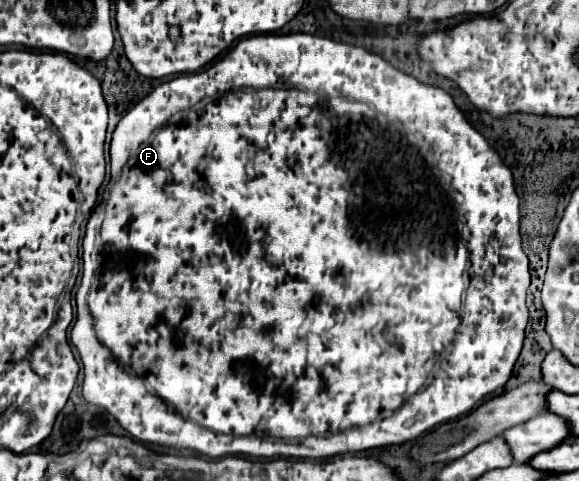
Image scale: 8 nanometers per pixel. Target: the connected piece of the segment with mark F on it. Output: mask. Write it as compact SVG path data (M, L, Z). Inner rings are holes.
M307 33L253 35L242 38L223 59L219 59L217 63L205 67L203 71L179 75L173 81L167 81L167 83L159 85L157 89L153 89L145 99L141 99L117 123L113 139L111 139L109 155L111 155L111 181L107 184L103 195L105 199L105 219L103 219L103 225L101 225L101 231L99 231L101 243L97 247L93 243L85 243L85 253L82 254L82 280L75 296L75 298L83 299L77 299L77 309L79 311L77 311L77 321L73 325L73 331L71 331L71 341L77 347L79 359L83 367L85 367L85 379L83 379L82 384L82 393L85 401L91 403L91 405L103 407L105 411L109 411L119 421L119 425L125 431L129 431L133 437L137 437L139 441L151 443L151 445L157 445L157 447L165 447L165 449L193 451L195 455L203 455L203 457L211 457L211 459L227 457L227 455L243 455L243 457L251 455L251 457L263 457L263 459L265 457L267 459L271 459L271 457L327 459L327 457L335 457L335 455L341 455L341 453L367 451L367 449L373 449L373 447L385 447L385 445L395 445L395 443L411 441L411 439L419 437L421 433L429 431L435 425L441 425L445 421L451 421L451 419L457 419L461 415L471 413L487 395L495 393L497 389L501 391L505 387L505 383L509 381L513 365L515 365L515 361L519 357L519 351L523 347L525 327L527 327L527 321L529 321L529 311L527 311L527 305L525 305L525 295L527 295L527 289L529 289L531 283L531 275L529 259L527 259L527 255L525 255L525 251L521 247L519 197L515 193L513 175L511 175L509 167L503 165L503 161L499 159L499 155L495 153L495 149L467 123L467 119L463 117L463 113L453 103L451 95L445 93L443 89L419 83L415 77L397 71L387 61L383 61L379 55L375 55L371 51L365 51L364 47L337 43L337 41L331 41L331 39ZM347 159L355 159L355 167L351 167L351 163L347 163ZM371 171L383 171L383 173L387 173L389 179L379 179L379 173L371 173ZM457 212L464 212L464 216L467 215L467 227L471 231L471 237L469 237L469 243L467 243L467 247L469 247L467 255L463 255L463 241L465 241L465 237L463 237L463 221L461 221L461 233L459 233L457 215L453 215L453 213ZM463 291L465 291L465 301L463 301L463 319L461 319L461 295L463 295ZM451 341L453 341L453 347L451 347L447 359L443 361L441 369L435 373L433 381L427 387L423 387L425 381L427 381L427 377L429 377L429 373L431 373L431 369L433 369L433 365L435 365L435 361L449 349ZM289 345L295 345L295 351L289 351ZM415 383L419 387L423 387L423 389L415 391Z

